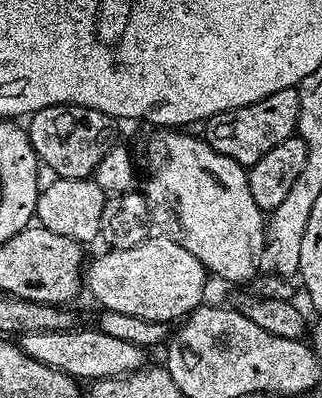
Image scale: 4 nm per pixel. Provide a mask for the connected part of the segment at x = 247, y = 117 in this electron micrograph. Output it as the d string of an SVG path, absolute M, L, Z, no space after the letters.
M294 86L281 92L273 92L273 96L265 96L265 100L257 100L253 104L245 104L241 108L233 108L225 112L217 112L217 116L207 119L205 123L206 142L221 156L229 156L229 160L237 160L245 168L257 164L265 152L277 148L281 140L289 140L296 133L299 124L299 91Z

